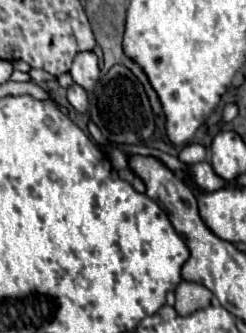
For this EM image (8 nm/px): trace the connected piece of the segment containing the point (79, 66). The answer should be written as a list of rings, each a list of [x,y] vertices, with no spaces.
[[[80,52],[74,58],[70,76],[86,92],[92,92],[94,90],[94,86],[98,82],[98,74],[100,74],[100,70],[98,70],[98,58],[96,58],[94,52]]]

